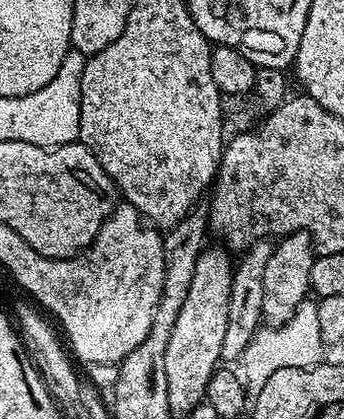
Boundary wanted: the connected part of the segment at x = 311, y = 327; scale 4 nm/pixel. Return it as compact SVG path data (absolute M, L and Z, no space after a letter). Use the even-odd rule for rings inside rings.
M310 300L302 302L294 309L292 318L286 323L261 327L253 336L241 359L243 383L247 393L255 396L278 370L310 368L321 363L322 343L320 342L320 322L317 305Z

